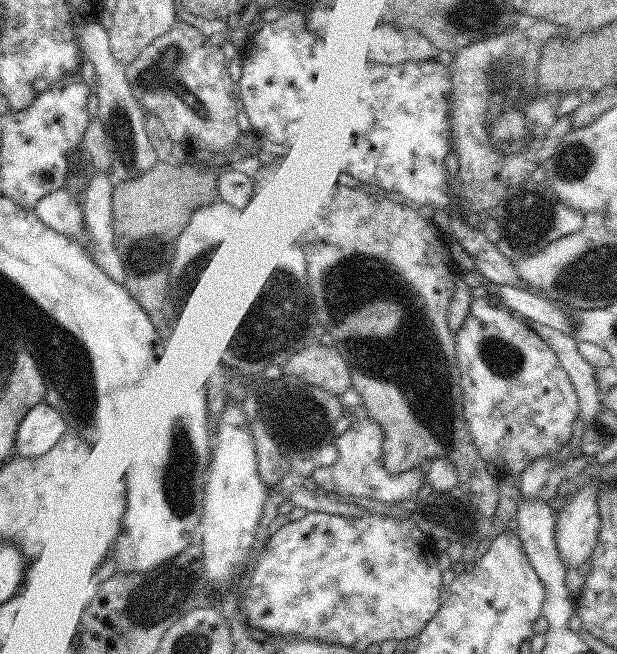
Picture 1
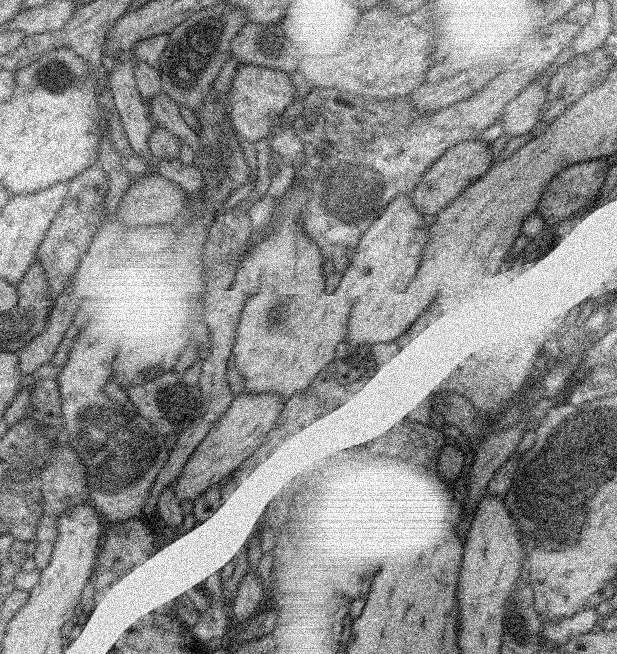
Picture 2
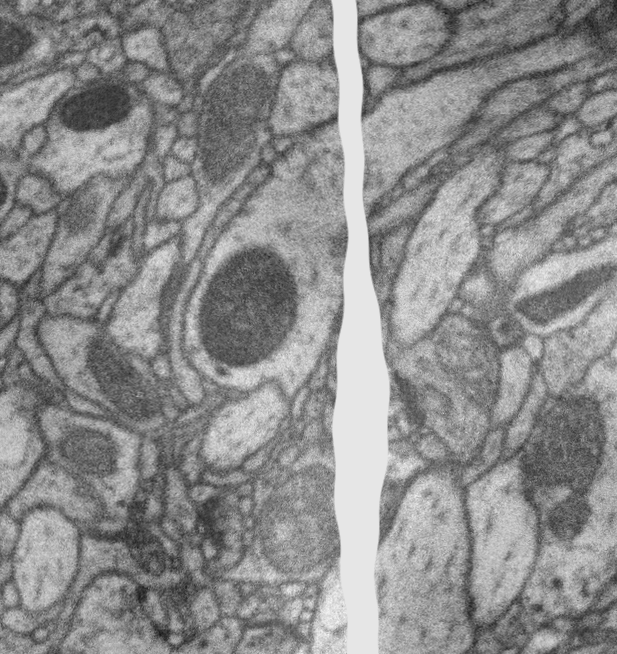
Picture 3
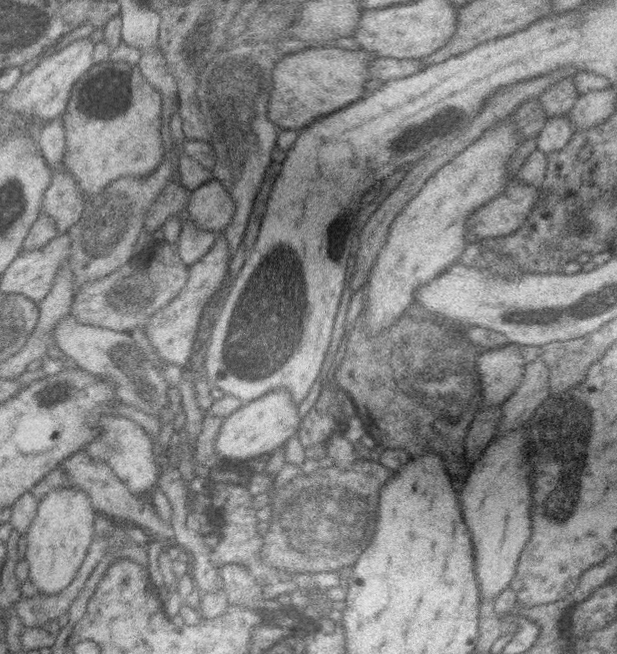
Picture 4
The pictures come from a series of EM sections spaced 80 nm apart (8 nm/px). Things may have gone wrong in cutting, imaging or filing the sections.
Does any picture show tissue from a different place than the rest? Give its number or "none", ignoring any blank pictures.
1

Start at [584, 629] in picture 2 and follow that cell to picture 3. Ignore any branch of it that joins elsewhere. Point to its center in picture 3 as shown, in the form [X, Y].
[544, 642]

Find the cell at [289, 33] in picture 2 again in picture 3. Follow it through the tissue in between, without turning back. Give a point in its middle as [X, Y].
[404, 36]

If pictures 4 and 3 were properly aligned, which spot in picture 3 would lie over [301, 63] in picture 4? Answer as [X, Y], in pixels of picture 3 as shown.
[302, 69]

